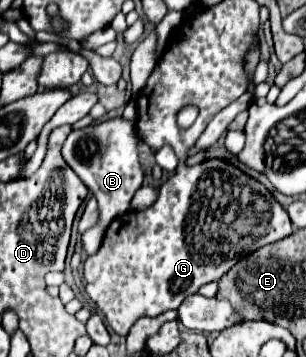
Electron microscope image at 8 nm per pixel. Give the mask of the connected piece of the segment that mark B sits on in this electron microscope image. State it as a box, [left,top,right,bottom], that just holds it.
[62,117,142,255]

